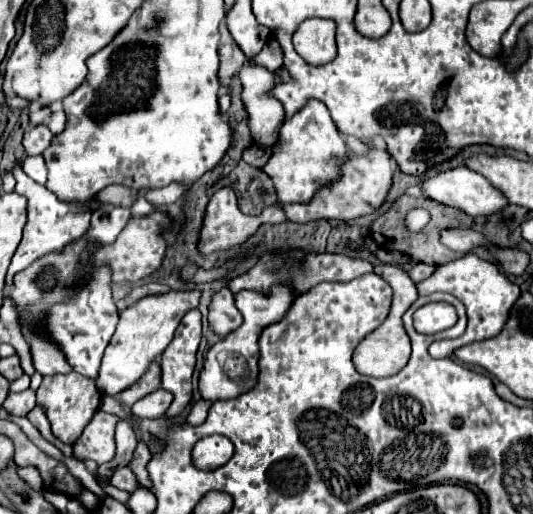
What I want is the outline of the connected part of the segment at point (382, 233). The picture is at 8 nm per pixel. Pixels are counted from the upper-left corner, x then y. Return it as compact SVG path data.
M401 196L401 198L397 198L395 204L391 206L391 210L387 210L385 214L381 214L381 216L373 222L373 226L371 226L371 236L373 236L373 240L375 240L381 248L385 248L385 250L399 250L399 252L403 252L403 254L409 254L415 262L425 262L425 264L433 264L433 266L441 266L441 264L447 264L447 262L459 258L457 252L449 250L447 246L443 246L443 244L439 242L439 232L441 232L441 228L445 228L447 224L457 224L457 210L427 200L427 210L429 210L429 214L431 214L431 220L429 220L429 224L427 224L423 230L411 232L411 230L405 226L405 216L407 216L409 210L421 208L421 206L425 208L425 200L423 200L423 204L421 204L419 198L411 198L411 196Z

